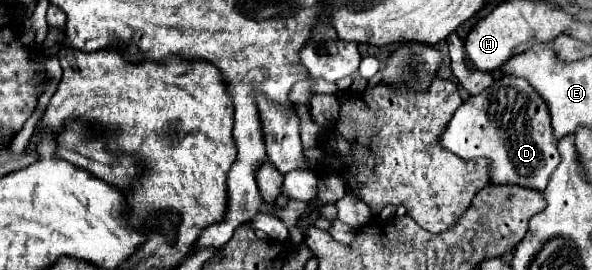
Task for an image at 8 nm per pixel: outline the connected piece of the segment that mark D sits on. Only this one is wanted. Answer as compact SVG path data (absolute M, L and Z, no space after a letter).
M497 78L489 90L463 102L439 136L439 144L465 160L489 156L493 160L489 164L491 184L517 184L537 192L545 190L553 170L561 162L545 102L529 90L527 82L517 78Z

